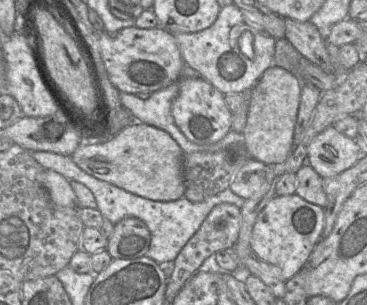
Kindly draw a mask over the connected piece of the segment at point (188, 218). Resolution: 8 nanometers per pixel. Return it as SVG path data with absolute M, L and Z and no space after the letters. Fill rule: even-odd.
M33 151L31 155L45 170L53 170L69 181L77 181L86 186L95 197L97 209L104 218L113 224L126 217L136 217L142 220L151 234L150 247L145 256L153 259L158 264L176 259L183 246L196 233L204 219L216 205L230 203L241 208L245 202L245 199L234 194L229 188L215 195L205 197L199 203L190 202L185 197L174 201L153 201L87 174L74 163L71 156L45 151Z

